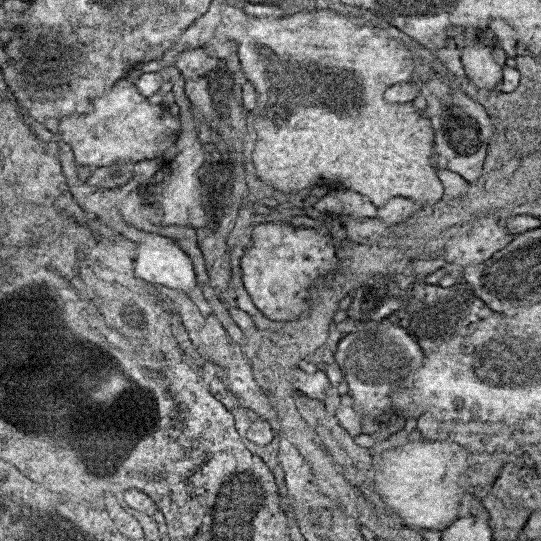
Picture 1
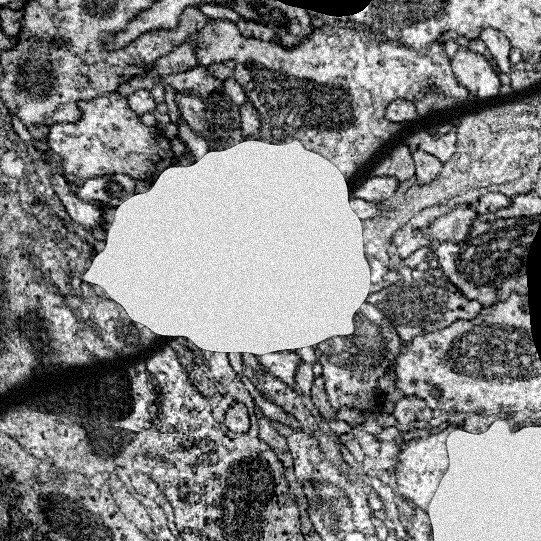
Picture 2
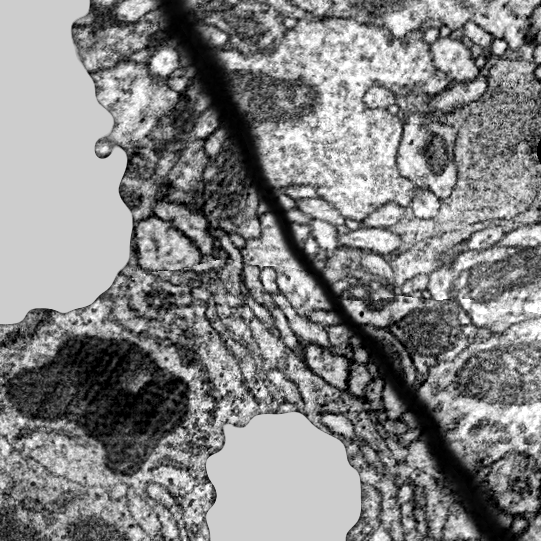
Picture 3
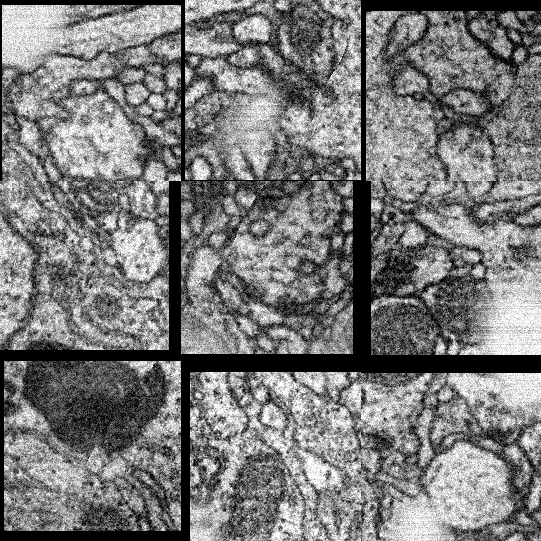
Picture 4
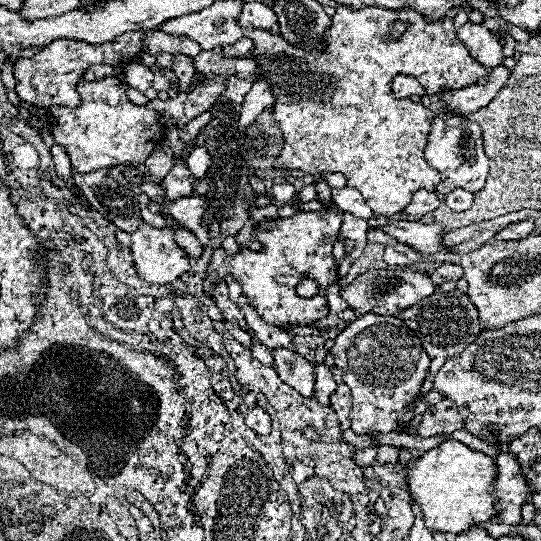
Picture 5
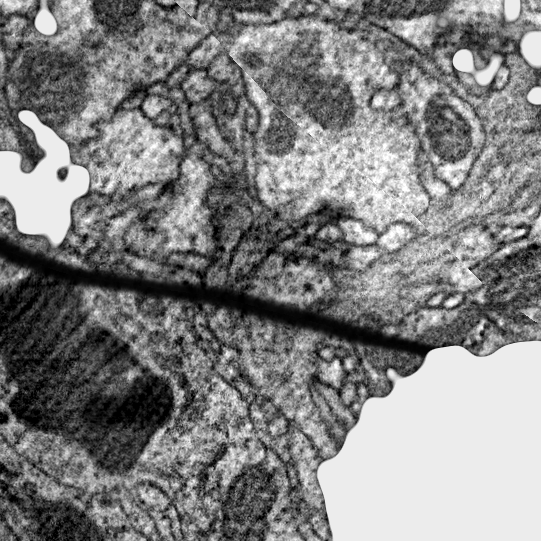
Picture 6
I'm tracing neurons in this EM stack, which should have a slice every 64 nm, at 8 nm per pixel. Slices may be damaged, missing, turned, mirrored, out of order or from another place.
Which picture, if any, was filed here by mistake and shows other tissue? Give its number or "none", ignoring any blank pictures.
none

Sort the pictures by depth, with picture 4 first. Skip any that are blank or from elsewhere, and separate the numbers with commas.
4, 5, 3, 2, 1, 6

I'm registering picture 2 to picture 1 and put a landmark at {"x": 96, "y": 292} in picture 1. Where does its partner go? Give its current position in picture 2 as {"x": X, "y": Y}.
{"x": 92, "y": 311}

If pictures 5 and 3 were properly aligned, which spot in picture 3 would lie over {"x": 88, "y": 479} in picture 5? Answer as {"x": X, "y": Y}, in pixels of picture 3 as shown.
{"x": 109, "y": 474}

